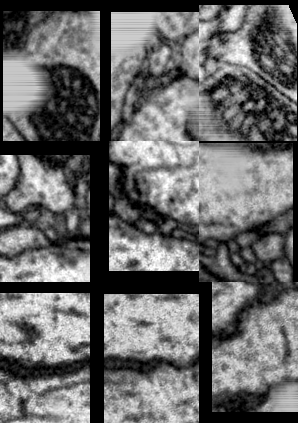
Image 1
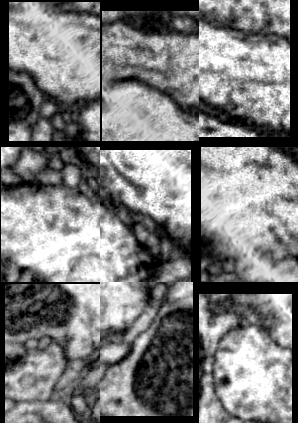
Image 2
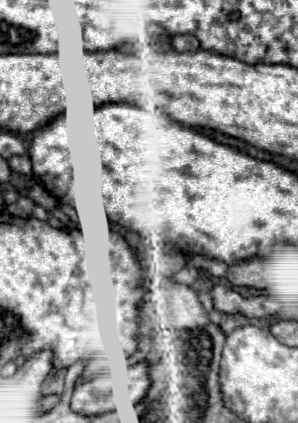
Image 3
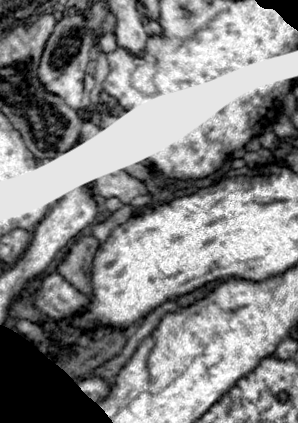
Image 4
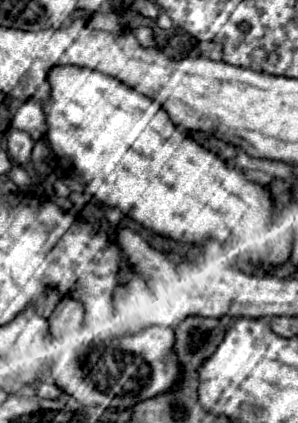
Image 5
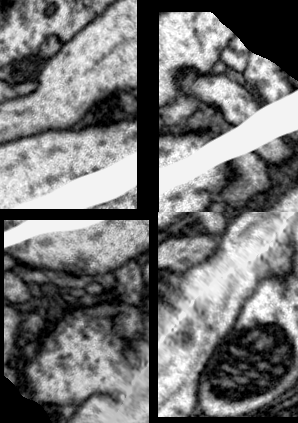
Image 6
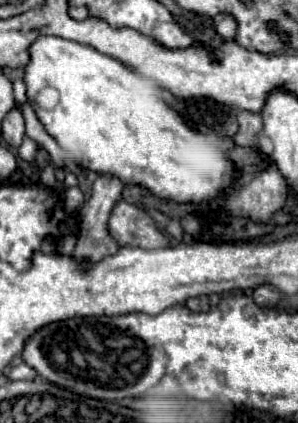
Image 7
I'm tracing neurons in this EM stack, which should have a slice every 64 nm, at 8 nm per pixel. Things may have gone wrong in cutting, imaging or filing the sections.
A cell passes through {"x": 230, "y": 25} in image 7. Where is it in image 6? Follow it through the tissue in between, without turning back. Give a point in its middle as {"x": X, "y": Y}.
{"x": 51, "y": 46}

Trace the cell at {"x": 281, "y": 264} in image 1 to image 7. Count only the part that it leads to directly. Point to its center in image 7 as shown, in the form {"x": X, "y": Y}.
{"x": 14, "y": 127}

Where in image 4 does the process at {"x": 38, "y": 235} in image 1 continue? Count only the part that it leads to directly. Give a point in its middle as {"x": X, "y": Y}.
{"x": 75, "y": 265}

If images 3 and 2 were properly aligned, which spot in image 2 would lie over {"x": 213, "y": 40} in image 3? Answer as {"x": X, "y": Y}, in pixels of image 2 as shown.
{"x": 206, "y": 10}

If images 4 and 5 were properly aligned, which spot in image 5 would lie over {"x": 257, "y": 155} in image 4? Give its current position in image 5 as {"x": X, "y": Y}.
{"x": 63, "y": 183}

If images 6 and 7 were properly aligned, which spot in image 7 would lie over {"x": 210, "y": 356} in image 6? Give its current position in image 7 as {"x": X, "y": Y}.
{"x": 77, "y": 322}

